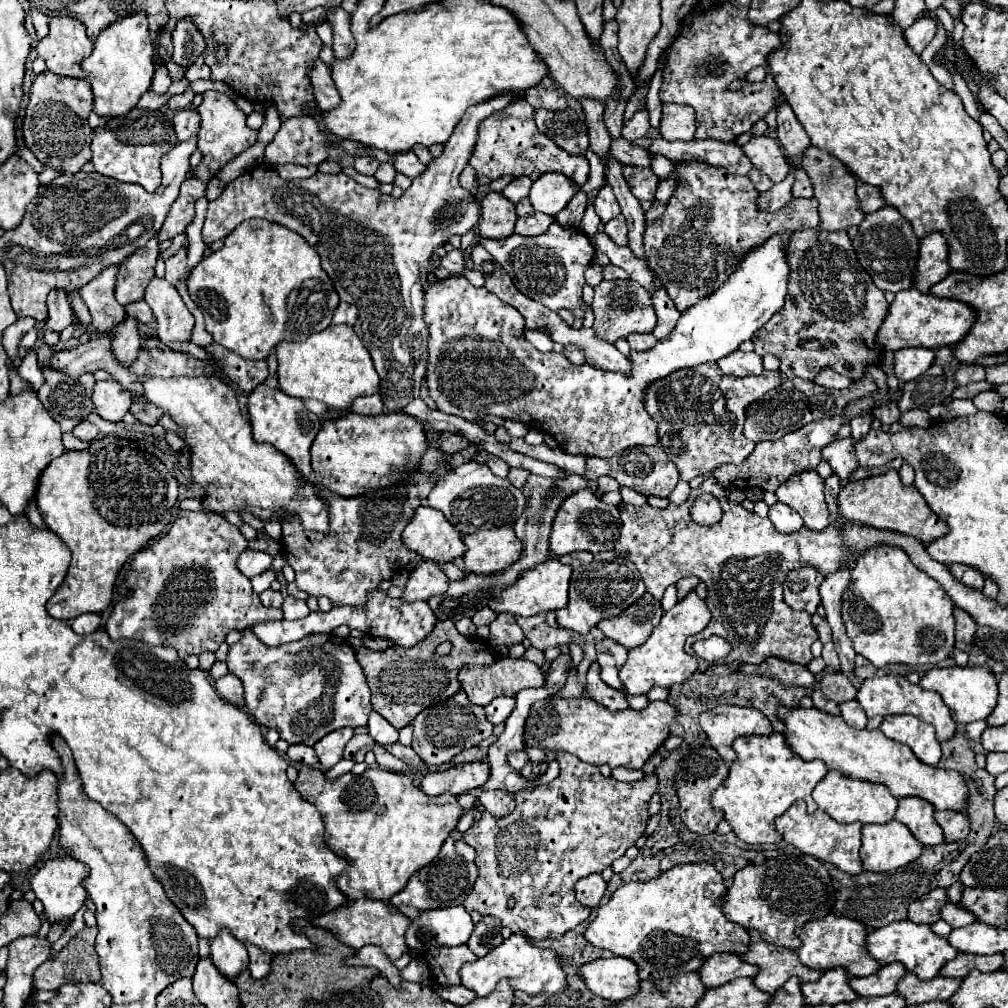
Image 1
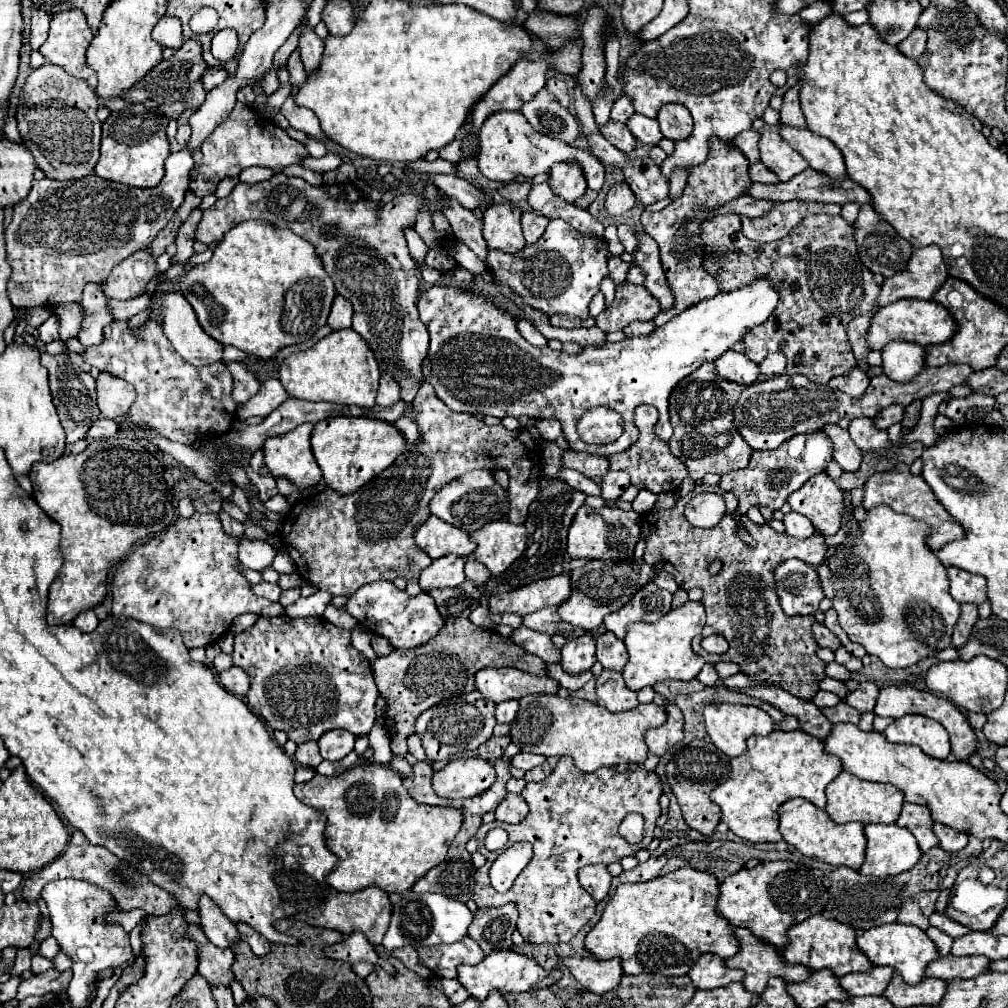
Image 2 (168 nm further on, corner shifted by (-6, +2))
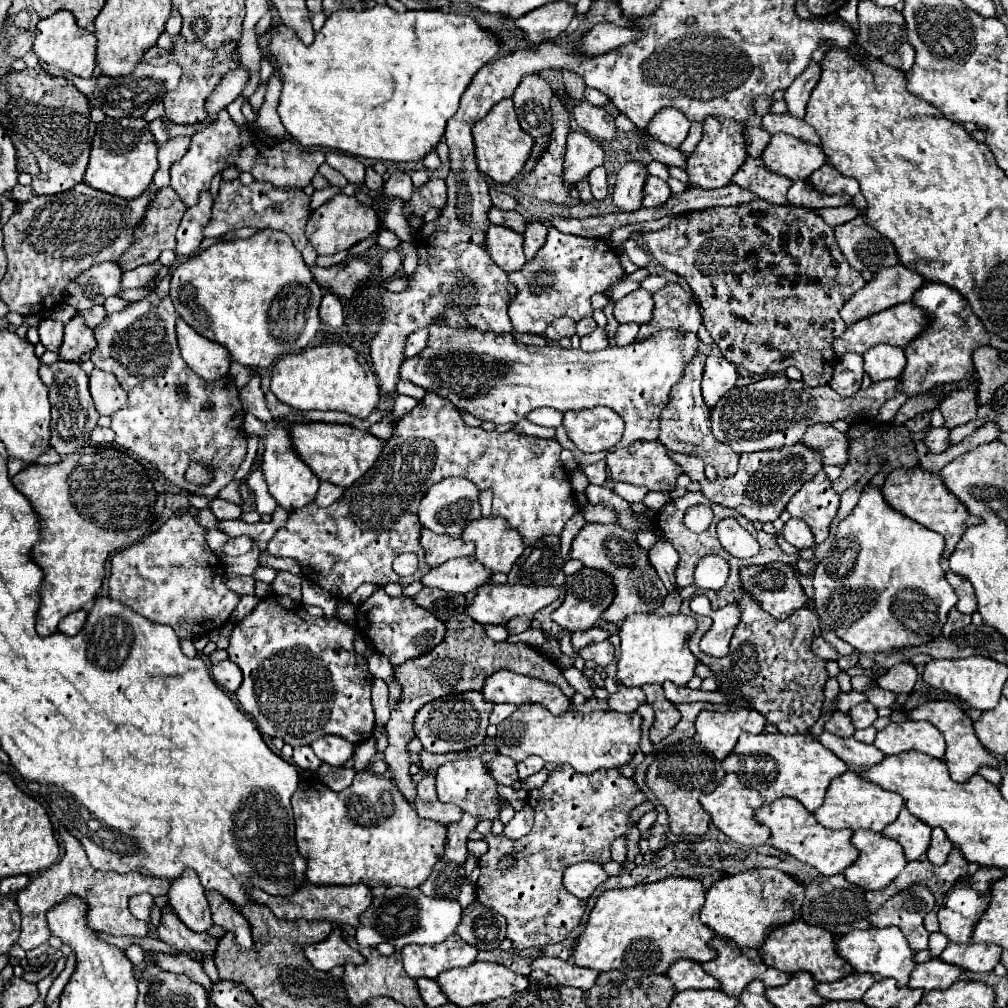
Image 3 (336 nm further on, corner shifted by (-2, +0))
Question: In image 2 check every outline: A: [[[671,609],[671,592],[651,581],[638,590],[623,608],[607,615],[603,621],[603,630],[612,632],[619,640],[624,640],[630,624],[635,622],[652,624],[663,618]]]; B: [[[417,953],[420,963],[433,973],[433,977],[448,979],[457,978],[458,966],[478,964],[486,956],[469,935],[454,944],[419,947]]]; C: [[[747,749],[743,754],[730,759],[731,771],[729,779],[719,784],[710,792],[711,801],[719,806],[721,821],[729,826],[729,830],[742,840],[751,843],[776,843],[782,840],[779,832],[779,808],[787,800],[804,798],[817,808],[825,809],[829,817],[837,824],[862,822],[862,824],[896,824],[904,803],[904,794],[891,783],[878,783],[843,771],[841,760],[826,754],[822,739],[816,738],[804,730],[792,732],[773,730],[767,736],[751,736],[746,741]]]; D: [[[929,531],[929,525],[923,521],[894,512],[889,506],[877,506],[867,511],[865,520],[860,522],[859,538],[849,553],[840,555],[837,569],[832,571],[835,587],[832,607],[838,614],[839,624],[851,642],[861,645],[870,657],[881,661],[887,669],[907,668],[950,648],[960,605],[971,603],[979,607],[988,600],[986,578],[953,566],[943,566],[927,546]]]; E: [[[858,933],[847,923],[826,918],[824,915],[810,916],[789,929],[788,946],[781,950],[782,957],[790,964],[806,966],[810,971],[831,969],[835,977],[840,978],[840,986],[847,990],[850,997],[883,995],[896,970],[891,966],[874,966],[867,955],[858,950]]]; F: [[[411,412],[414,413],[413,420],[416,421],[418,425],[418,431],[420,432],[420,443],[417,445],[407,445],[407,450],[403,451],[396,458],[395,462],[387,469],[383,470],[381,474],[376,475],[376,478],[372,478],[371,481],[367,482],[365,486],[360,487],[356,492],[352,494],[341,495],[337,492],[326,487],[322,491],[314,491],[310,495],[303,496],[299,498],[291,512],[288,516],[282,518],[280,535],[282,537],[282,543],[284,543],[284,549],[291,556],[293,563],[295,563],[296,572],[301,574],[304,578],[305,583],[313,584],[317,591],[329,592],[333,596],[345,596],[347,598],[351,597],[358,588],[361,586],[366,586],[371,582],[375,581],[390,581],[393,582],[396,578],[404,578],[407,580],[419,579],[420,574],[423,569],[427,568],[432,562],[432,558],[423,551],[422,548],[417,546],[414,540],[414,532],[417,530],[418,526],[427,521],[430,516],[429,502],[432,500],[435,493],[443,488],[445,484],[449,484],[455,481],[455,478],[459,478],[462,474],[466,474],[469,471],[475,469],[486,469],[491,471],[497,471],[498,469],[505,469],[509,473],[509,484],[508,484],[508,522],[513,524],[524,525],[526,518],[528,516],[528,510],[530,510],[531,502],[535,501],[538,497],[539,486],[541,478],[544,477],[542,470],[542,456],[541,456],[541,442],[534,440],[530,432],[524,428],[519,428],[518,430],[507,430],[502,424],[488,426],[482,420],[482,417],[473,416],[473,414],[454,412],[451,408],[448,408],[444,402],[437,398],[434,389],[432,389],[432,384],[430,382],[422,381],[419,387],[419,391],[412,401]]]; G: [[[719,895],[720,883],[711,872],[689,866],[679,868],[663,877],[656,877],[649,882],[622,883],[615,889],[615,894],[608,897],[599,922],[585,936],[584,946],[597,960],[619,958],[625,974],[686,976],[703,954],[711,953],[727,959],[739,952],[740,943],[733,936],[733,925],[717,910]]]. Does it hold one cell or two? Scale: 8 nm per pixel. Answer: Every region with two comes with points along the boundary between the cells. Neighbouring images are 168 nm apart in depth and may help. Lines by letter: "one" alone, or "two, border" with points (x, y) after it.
A: one
B: one
C: two, border (842, 771), (824, 788), (825, 808)
D: two, border (946, 567), (950, 595), (959, 605)
E: two, border (874, 966), (865, 971), (846, 973), (840, 978)
F: one
G: one

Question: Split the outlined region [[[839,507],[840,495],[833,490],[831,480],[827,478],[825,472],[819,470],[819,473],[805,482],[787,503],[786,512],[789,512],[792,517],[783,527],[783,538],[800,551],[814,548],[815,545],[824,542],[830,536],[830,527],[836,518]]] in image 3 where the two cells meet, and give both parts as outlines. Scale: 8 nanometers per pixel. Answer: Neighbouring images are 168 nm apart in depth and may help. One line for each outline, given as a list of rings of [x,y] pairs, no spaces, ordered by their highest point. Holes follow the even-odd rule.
[[[819,470],[811,480],[787,503],[786,512],[807,523],[815,543],[822,543],[830,536],[830,527],[840,507],[840,495],[832,488],[832,483],[823,470]]]
[[[791,517],[785,523],[782,531],[783,538],[800,551],[806,548],[814,548],[817,545],[814,536],[812,536],[811,529],[807,527],[807,523],[804,520]]]

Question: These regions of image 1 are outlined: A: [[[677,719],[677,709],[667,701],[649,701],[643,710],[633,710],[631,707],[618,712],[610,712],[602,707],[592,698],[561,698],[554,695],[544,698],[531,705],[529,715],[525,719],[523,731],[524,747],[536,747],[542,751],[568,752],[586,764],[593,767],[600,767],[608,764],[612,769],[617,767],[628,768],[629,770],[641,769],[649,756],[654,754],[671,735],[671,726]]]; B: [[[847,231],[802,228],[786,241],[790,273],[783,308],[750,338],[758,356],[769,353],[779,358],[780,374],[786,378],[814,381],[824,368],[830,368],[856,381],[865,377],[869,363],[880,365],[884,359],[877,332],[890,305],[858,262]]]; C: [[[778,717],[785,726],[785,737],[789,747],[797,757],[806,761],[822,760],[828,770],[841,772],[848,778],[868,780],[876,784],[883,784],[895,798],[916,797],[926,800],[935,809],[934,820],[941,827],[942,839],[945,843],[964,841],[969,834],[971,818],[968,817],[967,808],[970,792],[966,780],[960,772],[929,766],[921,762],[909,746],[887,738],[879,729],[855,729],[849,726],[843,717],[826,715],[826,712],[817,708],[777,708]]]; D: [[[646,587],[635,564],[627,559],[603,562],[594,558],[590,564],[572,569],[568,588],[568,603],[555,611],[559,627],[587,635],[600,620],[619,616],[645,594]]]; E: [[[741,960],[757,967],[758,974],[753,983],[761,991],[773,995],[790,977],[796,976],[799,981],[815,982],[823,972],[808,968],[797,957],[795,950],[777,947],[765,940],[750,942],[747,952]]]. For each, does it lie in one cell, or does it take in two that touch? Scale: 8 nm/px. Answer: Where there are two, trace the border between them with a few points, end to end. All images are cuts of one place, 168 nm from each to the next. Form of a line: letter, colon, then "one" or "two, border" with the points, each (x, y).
A: one
B: one
C: two, border (935, 811), (951, 810), (966, 812)
D: one
E: one

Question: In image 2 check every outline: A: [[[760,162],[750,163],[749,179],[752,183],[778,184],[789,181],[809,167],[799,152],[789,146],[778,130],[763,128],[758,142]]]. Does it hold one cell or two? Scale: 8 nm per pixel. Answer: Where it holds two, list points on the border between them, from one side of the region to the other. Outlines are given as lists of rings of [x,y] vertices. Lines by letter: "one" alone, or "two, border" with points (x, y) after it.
A: two, border (760, 160), (770, 169), (779, 180)

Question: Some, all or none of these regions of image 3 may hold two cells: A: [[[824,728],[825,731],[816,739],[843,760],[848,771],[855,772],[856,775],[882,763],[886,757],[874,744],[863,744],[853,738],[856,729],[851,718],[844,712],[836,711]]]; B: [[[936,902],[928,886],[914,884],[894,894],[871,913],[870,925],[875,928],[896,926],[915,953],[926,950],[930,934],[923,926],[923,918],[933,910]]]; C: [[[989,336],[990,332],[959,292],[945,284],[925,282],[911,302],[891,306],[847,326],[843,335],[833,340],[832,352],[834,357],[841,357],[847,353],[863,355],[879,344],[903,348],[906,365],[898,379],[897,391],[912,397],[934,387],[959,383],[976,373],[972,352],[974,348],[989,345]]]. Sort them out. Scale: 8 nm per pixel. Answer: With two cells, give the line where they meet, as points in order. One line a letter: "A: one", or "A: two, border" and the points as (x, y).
A: two, border (825, 731), (840, 737), (852, 737)
B: one
C: two, border (910, 302), (914, 303), (925, 314), (928, 322), (923, 330), (903, 348)

